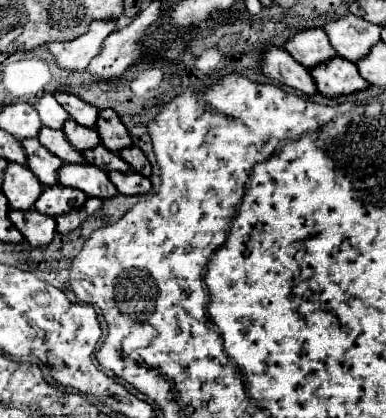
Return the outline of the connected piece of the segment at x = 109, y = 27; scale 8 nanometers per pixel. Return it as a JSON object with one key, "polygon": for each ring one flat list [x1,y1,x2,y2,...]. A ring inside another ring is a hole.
{"polygon":[[95,20,89,26,89,32,83,36,69,40,69,42,53,42,49,46,55,46,55,62,65,70,85,70,101,52,103,40,117,30,117,20]]}

